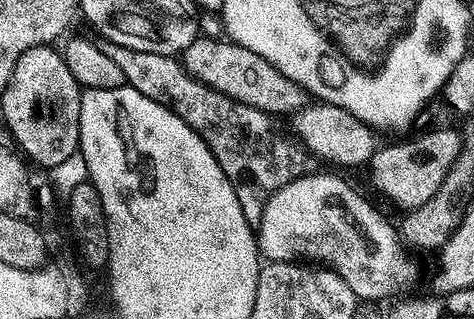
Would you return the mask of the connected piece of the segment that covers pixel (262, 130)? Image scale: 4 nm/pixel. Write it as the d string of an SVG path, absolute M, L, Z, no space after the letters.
M105 42L103 48L107 56L111 56L115 64L119 64L127 85L135 88L135 92L143 92L147 100L155 100L155 104L163 104L168 110L175 112L175 116L179 116L179 120L186 122L203 140L203 144L207 144L215 160L219 160L219 168L223 168L223 176L231 180L231 188L235 188L235 196L239 196L239 208L243 208L243 216L247 216L249 226L256 228L260 225L263 210L271 195L279 192L279 188L283 188L291 180L306 173L305 156L307 158L307 154L302 143L293 134L289 135L280 126L281 122L272 114L252 107L251 104L232 99L231 96L199 81L188 71L184 61L178 60L174 55L139 52L131 48L123 48L114 42Z

